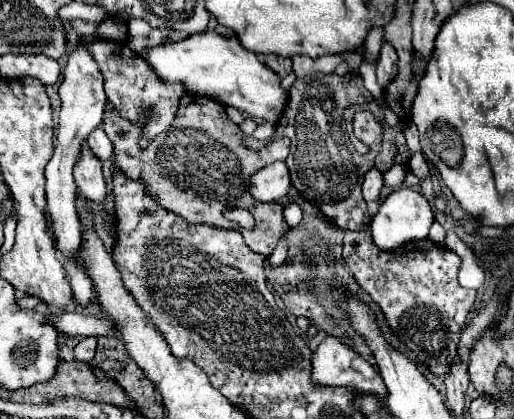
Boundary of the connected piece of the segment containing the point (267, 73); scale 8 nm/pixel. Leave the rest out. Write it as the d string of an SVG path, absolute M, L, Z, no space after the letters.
M212 30L192 34L180 42L160 44L158 48L150 48L142 58L154 68L160 80L168 84L180 82L188 92L210 96L222 106L234 106L252 118L276 122L288 102L288 94L280 88L280 78L256 54L242 48L236 38L226 38Z

